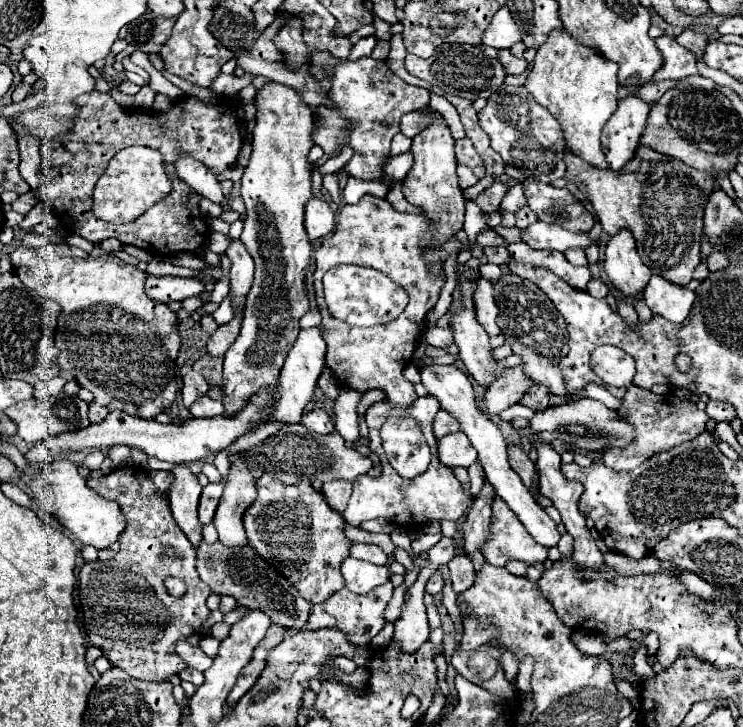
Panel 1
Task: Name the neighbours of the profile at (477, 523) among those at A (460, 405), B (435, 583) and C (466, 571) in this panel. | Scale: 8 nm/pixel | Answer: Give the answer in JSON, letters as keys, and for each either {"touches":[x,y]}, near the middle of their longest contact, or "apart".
{"A":{"touches":[491,485]},"B":"apart","C":{"touches":[472,561]}}

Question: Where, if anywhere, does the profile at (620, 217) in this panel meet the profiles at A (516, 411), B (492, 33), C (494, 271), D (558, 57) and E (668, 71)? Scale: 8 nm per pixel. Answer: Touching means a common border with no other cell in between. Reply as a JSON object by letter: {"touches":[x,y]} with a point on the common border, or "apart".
{"A":"apart","B":"apart","C":"apart","D":{"touches":[586,161]},"E":"apart"}

